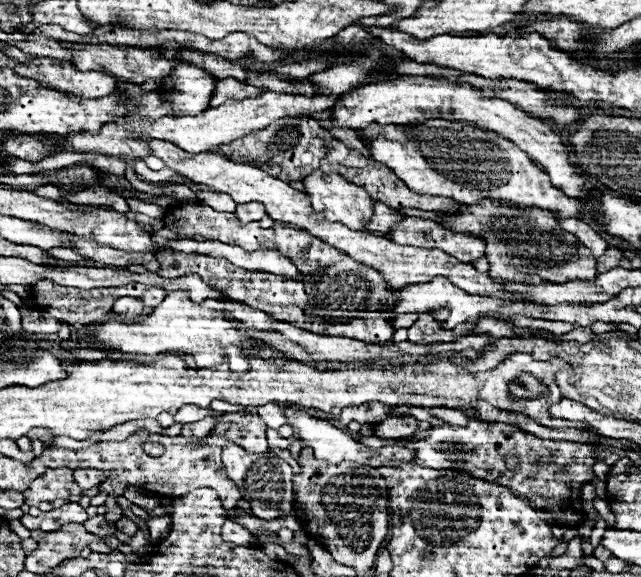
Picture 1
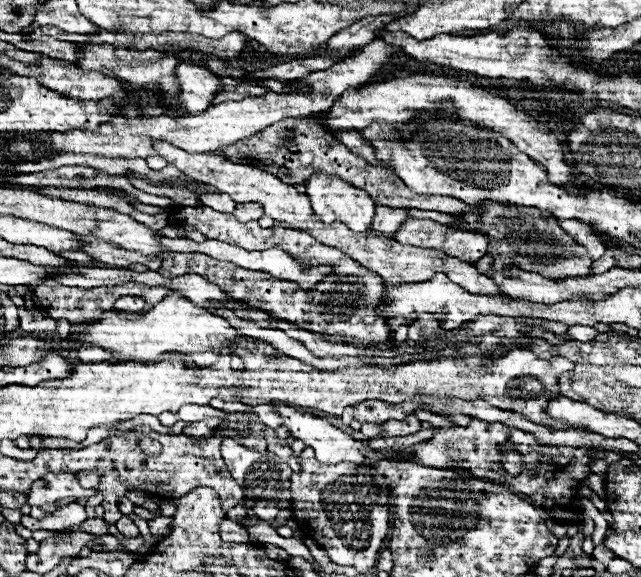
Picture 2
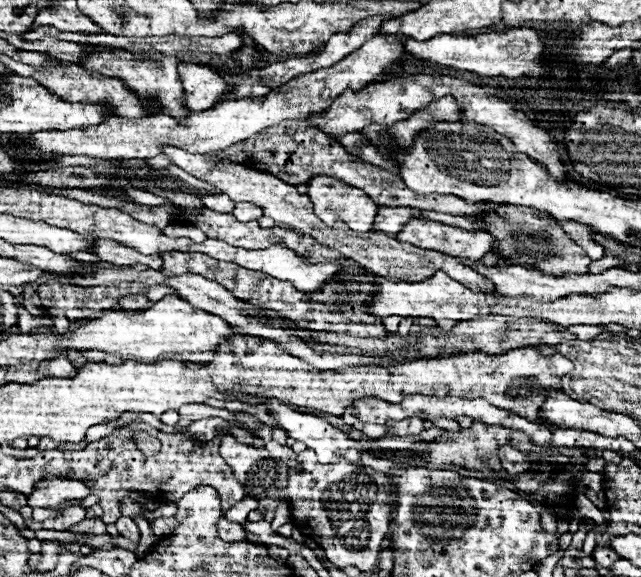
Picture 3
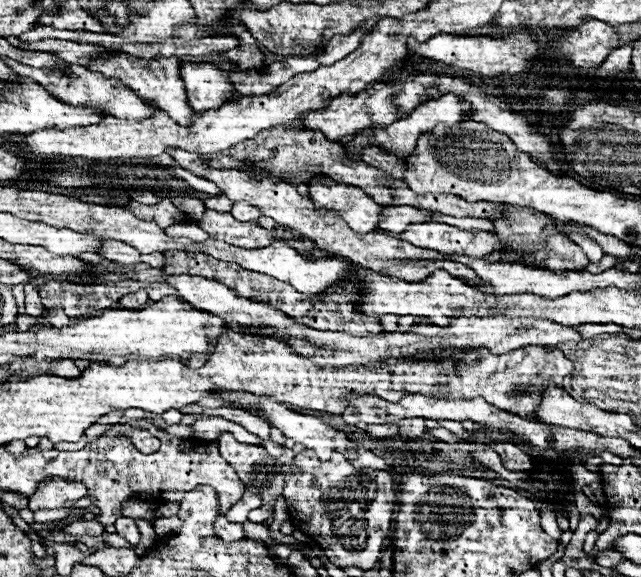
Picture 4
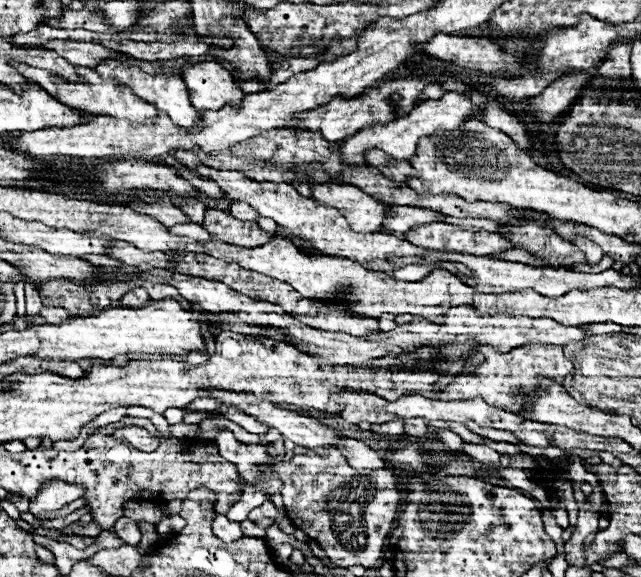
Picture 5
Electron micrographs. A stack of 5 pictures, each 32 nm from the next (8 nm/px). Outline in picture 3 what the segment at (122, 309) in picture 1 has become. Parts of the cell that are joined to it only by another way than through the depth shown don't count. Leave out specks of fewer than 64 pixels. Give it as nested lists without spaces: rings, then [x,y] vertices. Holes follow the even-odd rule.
[[[142,294],[124,296],[124,298],[118,300],[118,308],[124,308],[124,310],[144,310],[144,308],[148,308],[148,300]]]

